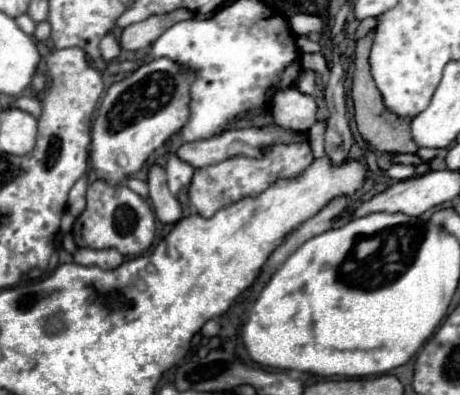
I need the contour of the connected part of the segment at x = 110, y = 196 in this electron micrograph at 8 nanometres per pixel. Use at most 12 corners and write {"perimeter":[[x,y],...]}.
{"perimeter":[[95,180],[73,224],[81,248],[139,256],[155,216],[127,186]]}

